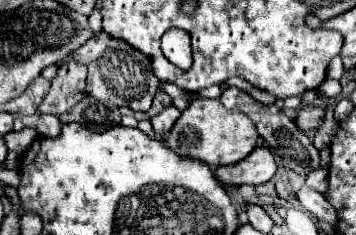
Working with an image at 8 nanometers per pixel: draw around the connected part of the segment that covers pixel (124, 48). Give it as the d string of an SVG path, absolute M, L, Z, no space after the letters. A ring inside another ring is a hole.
M96 33L90 37L78 51L72 55L76 61L82 61L88 65L88 79L86 79L86 91L98 99L98 101L110 101L118 107L126 105L134 111L146 113L152 105L152 97L158 91L160 81L154 77L150 69L148 57L144 57L140 51L130 47L122 39L114 39L106 33Z

